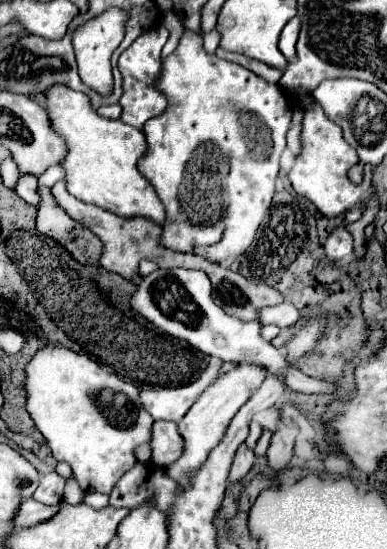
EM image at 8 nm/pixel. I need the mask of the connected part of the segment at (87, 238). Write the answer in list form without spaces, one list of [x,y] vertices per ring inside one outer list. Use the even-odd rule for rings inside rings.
[[[39,187],[39,205],[37,205],[37,229],[49,237],[53,237],[59,245],[63,245],[77,261],[97,263],[101,253],[101,241],[85,229],[81,223],[73,221],[51,197],[47,187]]]

